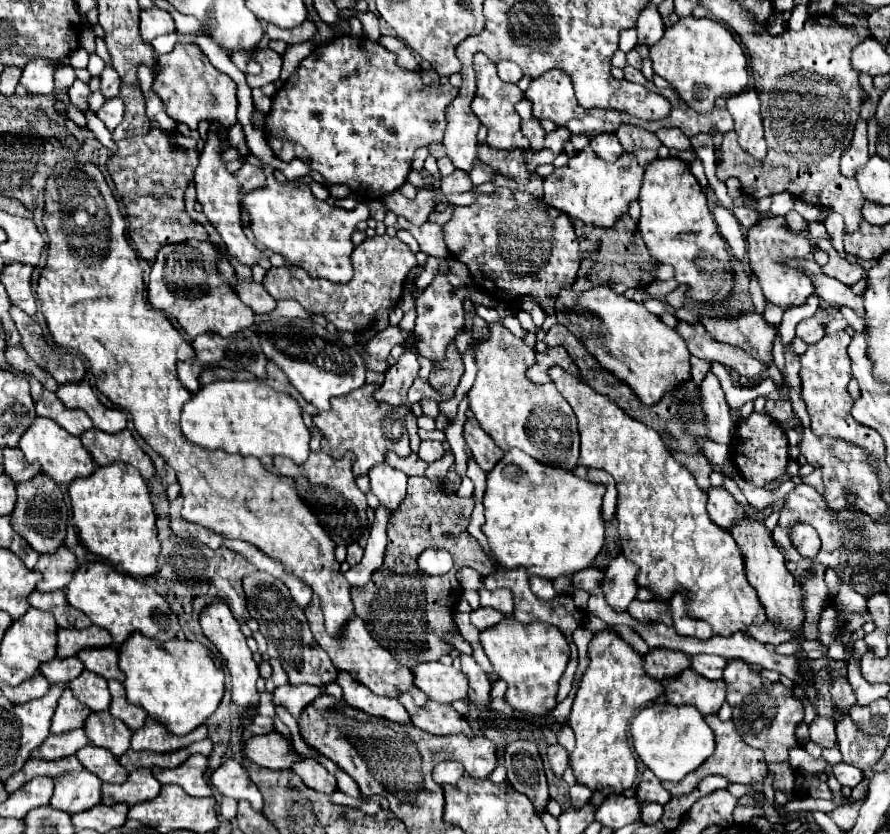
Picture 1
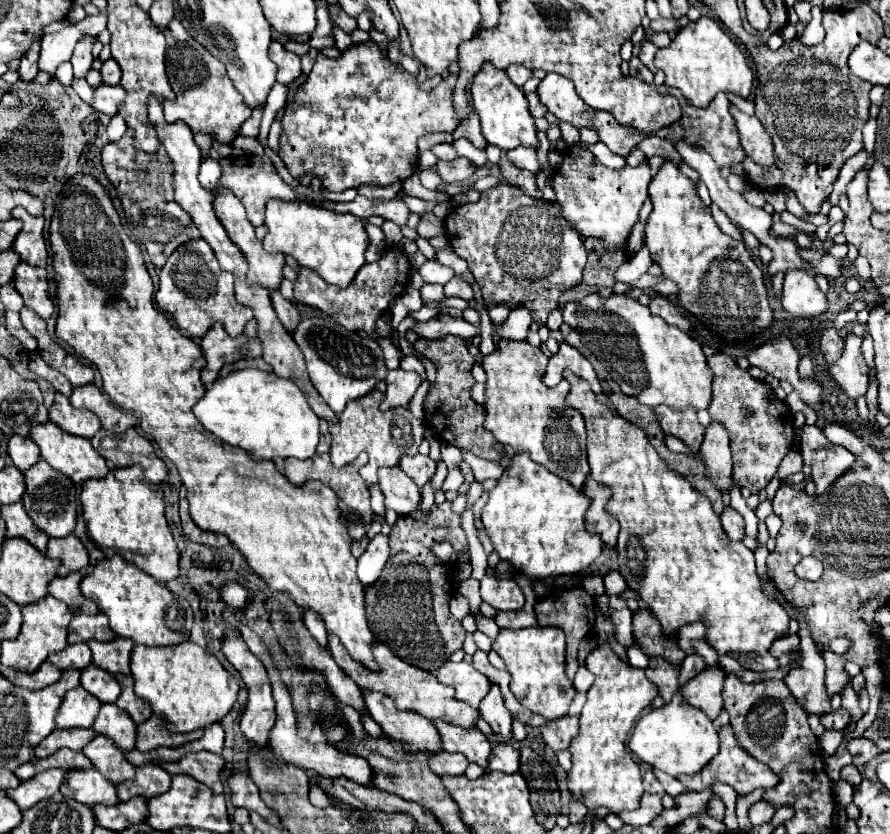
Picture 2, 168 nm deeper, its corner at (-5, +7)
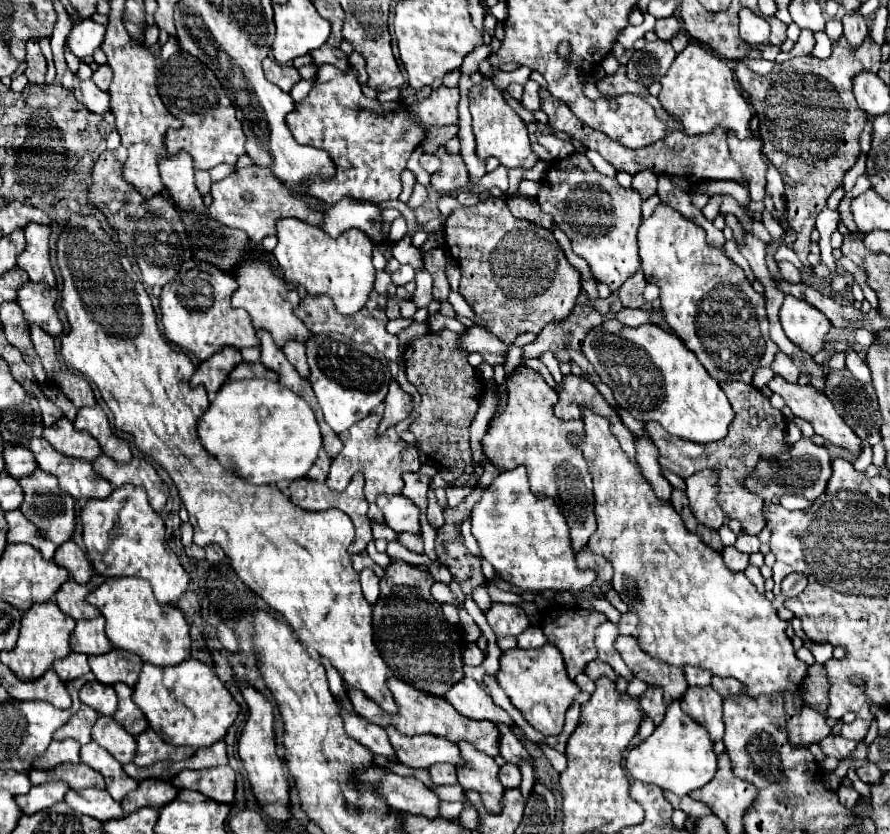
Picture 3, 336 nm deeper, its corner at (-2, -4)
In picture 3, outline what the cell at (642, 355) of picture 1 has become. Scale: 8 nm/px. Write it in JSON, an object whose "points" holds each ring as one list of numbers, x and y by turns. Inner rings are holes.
{"points":[[655,323,639,327,619,325,619,335,595,327,585,337,583,353,601,381,611,387,617,405,627,409,637,421,657,421,667,433,695,443,711,443,727,437,733,409,725,391,677,335]]}

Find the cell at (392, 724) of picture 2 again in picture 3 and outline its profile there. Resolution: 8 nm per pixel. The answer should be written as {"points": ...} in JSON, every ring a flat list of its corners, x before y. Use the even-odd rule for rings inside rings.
{"points":[[385,727,385,731,397,751,397,759,407,767,431,767,433,763,465,765,459,747,447,739,435,739,435,735,405,737,395,727]]}

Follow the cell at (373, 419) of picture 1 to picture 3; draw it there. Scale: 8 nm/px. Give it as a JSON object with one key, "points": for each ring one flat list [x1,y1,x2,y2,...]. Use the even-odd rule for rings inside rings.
{"points":[[371,413,365,419,361,419,359,423,351,425,347,431,343,431,339,435,339,439,343,441,343,451,331,461,331,469,329,469,329,477,327,477,327,487,333,491,343,491,347,487,347,483,351,481,353,473,361,471,365,475,365,497,369,501,369,519,377,521,377,523,385,523,383,513,379,511,375,499,383,493,387,495,399,495,403,489,403,469,405,471,419,471,421,463,419,463,419,453,415,447,407,445,405,441,401,443,401,439,397,435,377,435,377,425,379,425,379,415]]}

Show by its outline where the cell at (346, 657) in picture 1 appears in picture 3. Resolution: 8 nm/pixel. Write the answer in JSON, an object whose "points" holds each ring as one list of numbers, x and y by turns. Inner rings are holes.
{"points":[[391,677,387,681,393,697,395,697,395,703,399,707,399,713,397,715,391,715,391,713,383,713,383,709,379,705,375,705,371,699,367,699,361,691,353,691,347,687,347,693,349,693,349,699,351,703,355,705,355,711,359,715,363,715,369,723,375,723,379,727,395,727,397,731,401,731,403,735,419,735,419,733,429,733,429,735,437,735,437,737,445,737,453,743,459,743,459,741,467,741,471,743,477,751,483,751,485,755,489,757,495,757,499,755,499,729,495,727,495,723,491,721,473,721,473,719,465,719,463,715,459,715,451,703,447,703,445,699,441,697,433,697,433,695,425,695,421,691,417,691,415,687,407,685,407,683,401,683,399,679]]}

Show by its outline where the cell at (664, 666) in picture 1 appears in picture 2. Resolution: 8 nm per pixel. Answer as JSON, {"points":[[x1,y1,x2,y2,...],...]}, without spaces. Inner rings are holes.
{"points":[[650,658,650,664,646,668,646,676,658,686,664,702,670,702,670,698,678,690,678,674,680,674,680,666,668,664,666,660,660,658]]}

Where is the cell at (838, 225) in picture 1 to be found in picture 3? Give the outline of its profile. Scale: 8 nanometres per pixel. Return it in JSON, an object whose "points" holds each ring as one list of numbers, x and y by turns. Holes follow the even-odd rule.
{"points":[[867,121,864,130,862,131,859,139,860,150,862,153,867,154,870,151,870,145,872,141,872,122]]}

